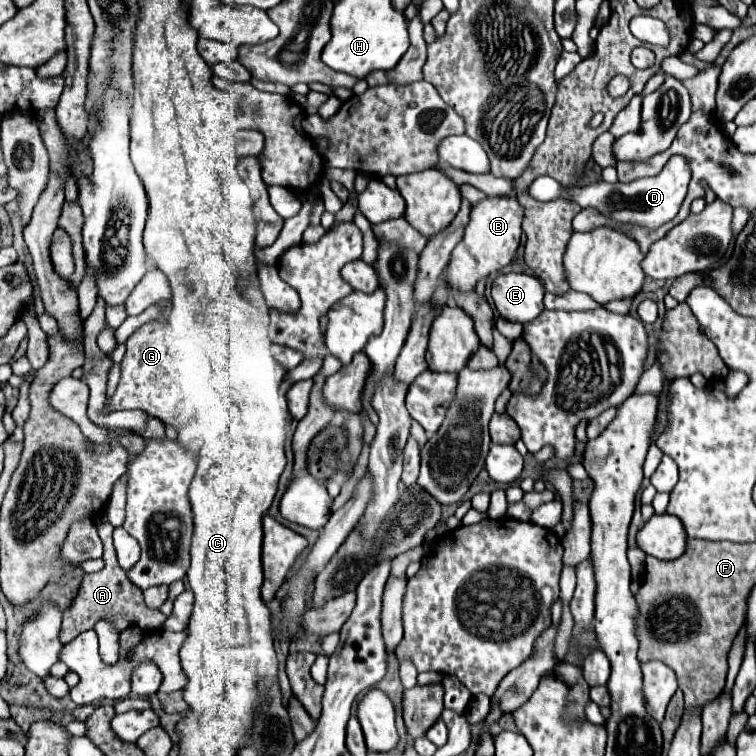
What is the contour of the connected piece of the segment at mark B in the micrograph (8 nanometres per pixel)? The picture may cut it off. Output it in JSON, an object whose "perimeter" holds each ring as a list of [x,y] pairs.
{"perimeter":[[[486,197],[478,205],[474,205],[464,239],[452,251],[452,257],[446,269],[446,279],[450,287],[460,291],[472,291],[478,279],[488,277],[490,273],[500,271],[502,267],[512,263],[516,249],[520,245],[522,217],[524,213],[516,197]]]}

